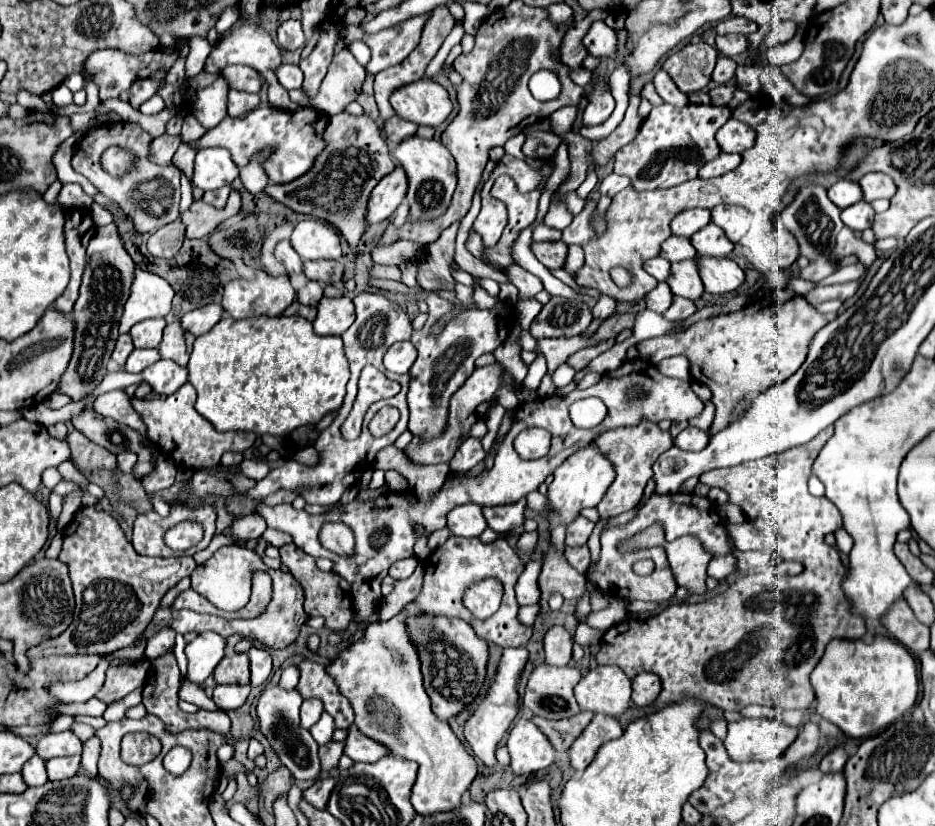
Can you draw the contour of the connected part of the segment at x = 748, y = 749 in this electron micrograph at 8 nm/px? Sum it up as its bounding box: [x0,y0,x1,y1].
[723,719,797,761]

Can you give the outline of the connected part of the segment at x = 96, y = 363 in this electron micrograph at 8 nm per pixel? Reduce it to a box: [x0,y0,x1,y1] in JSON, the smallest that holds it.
[57,223,135,401]

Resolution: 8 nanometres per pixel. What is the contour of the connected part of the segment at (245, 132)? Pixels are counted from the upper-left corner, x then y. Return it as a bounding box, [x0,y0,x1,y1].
[191,107,329,185]

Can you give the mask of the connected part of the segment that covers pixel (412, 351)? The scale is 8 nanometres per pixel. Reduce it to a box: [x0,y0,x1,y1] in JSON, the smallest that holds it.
[383,341,417,373]

